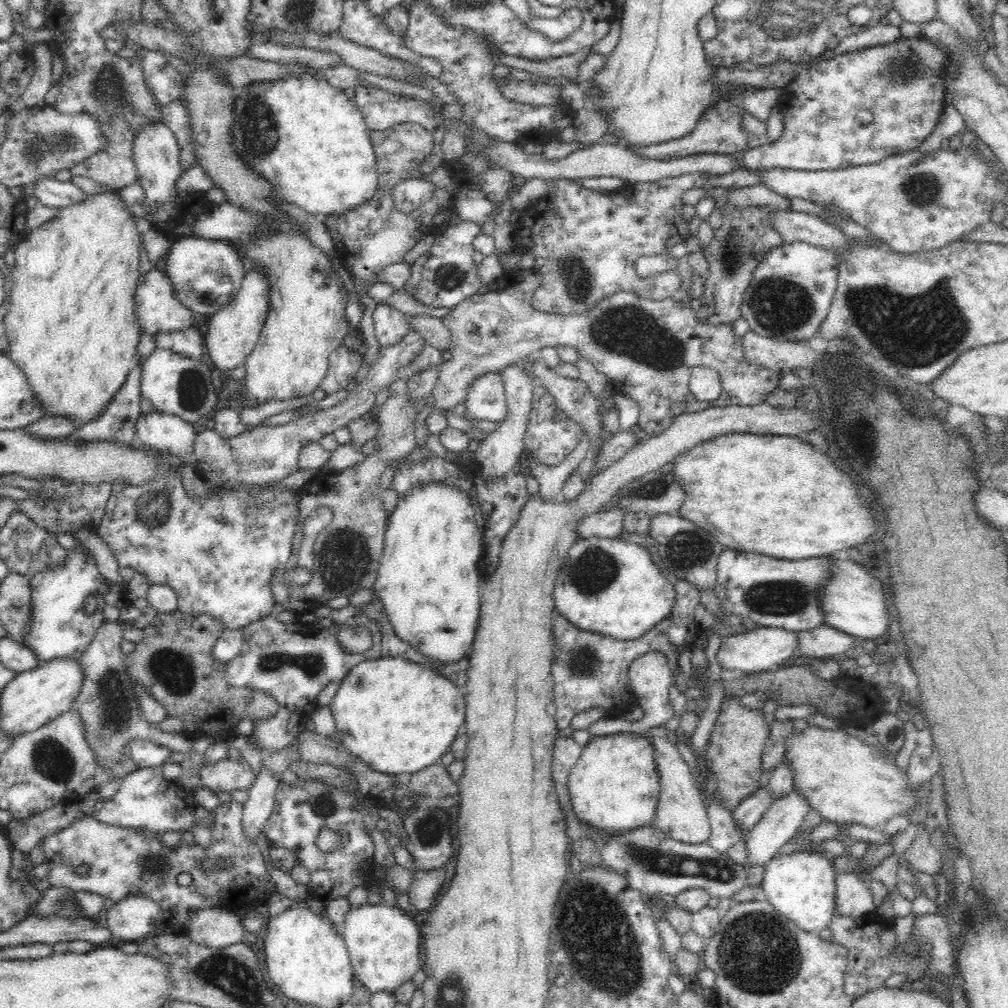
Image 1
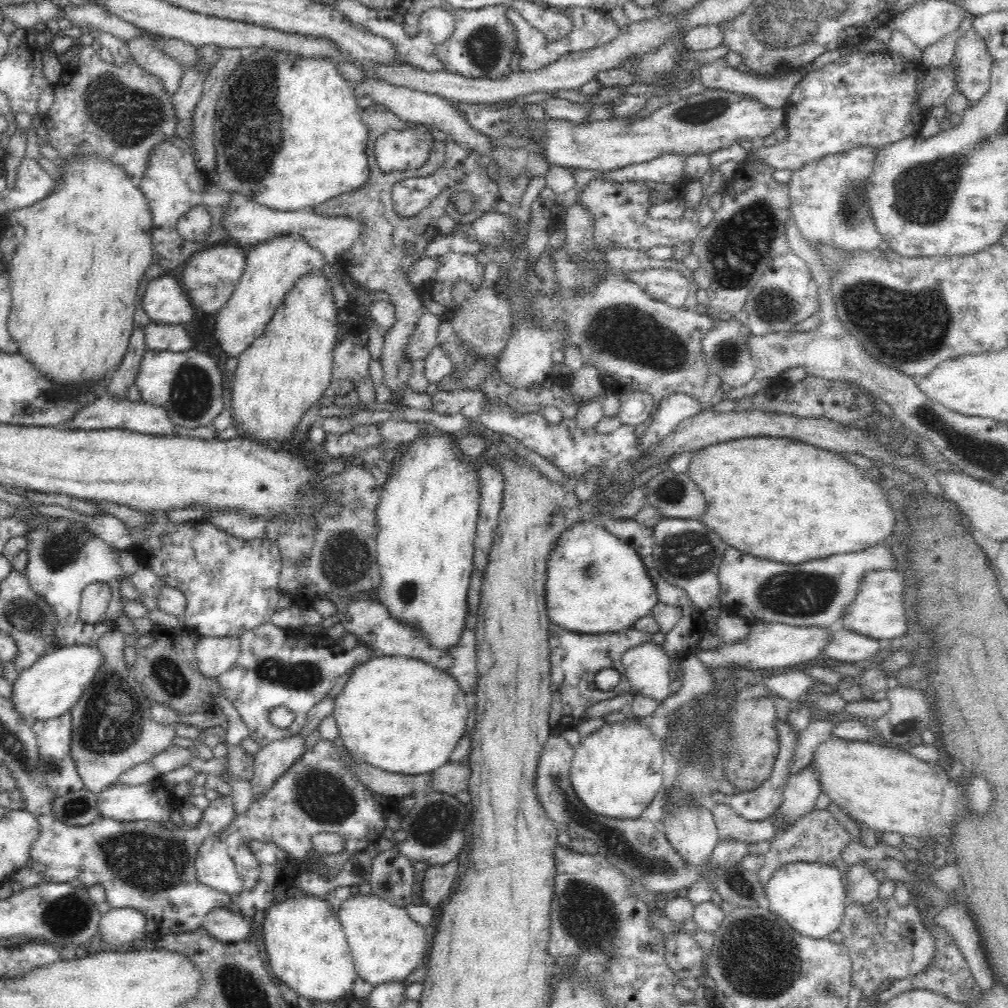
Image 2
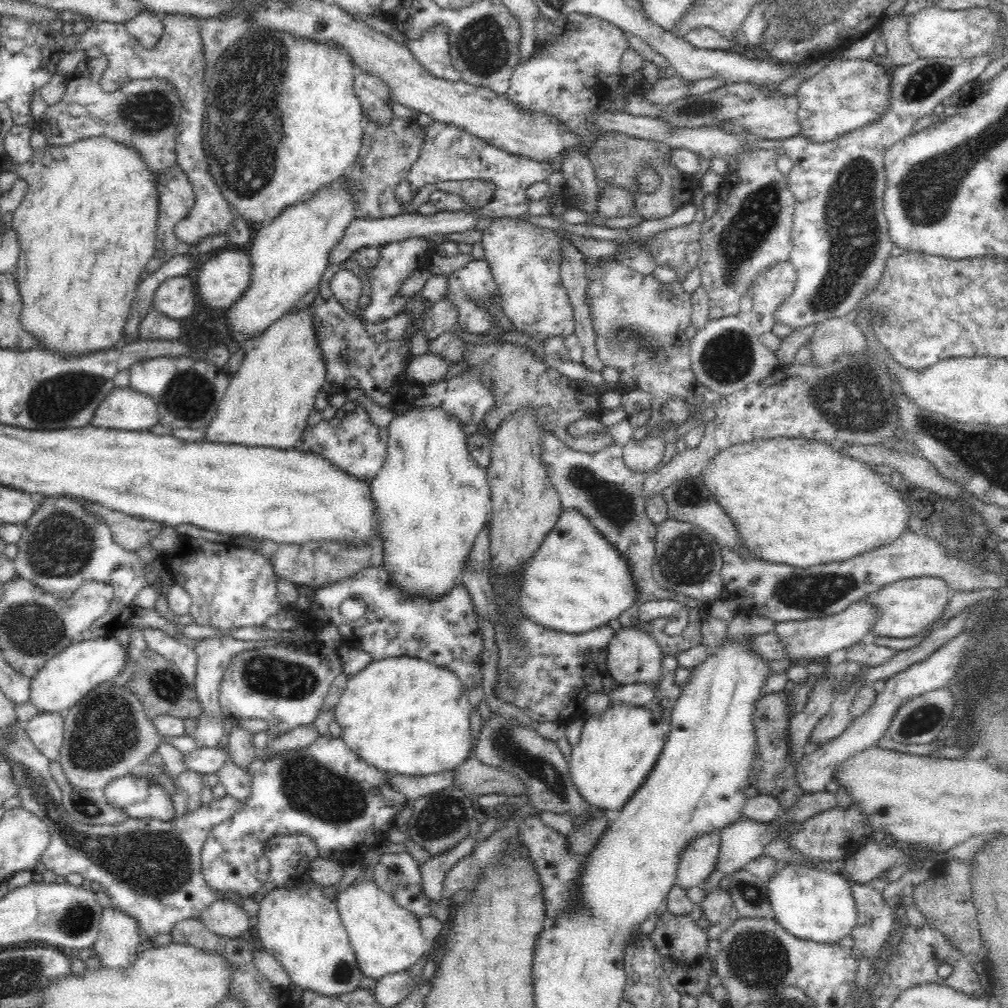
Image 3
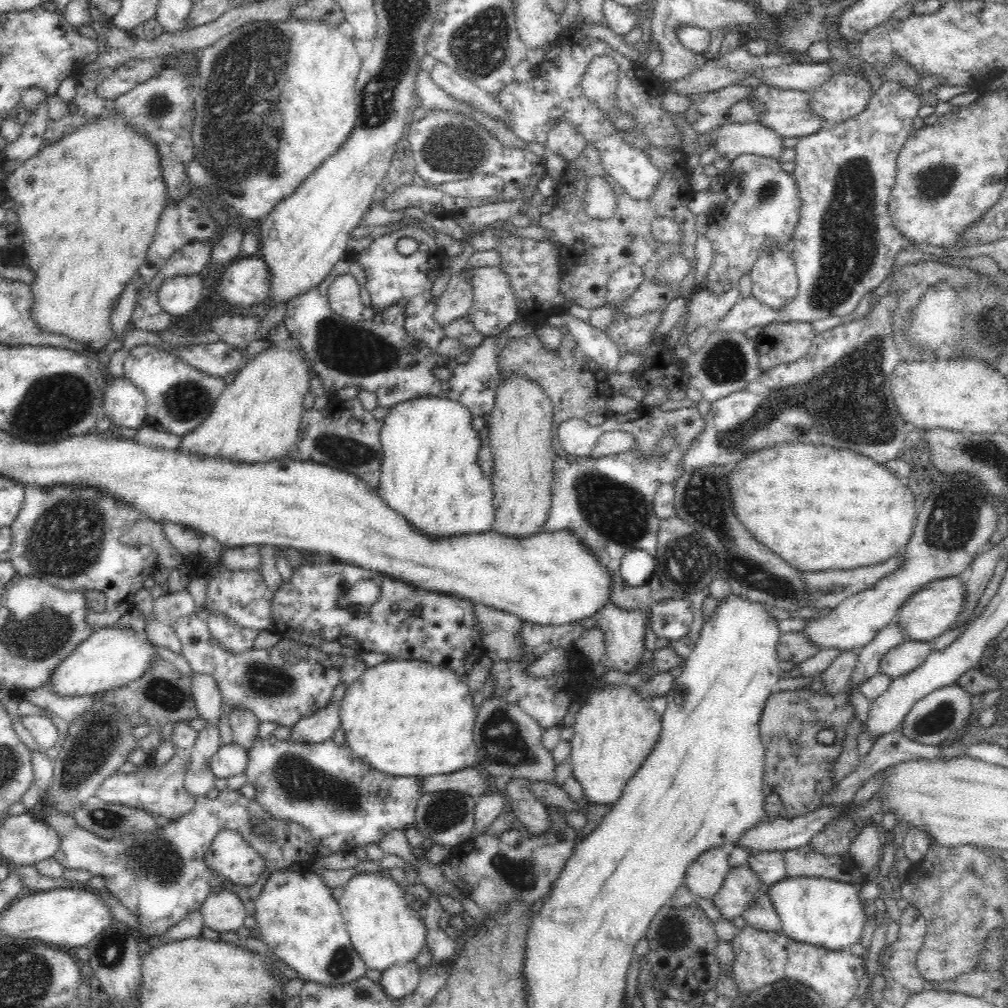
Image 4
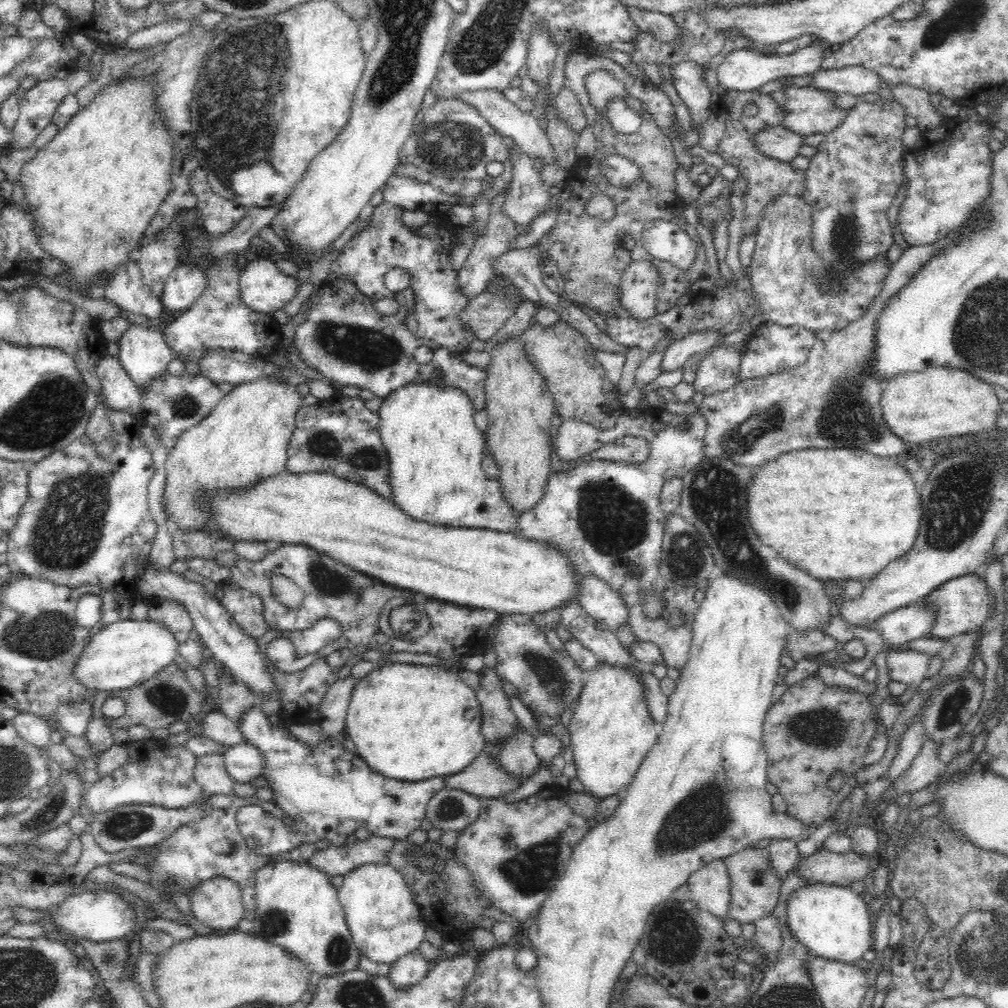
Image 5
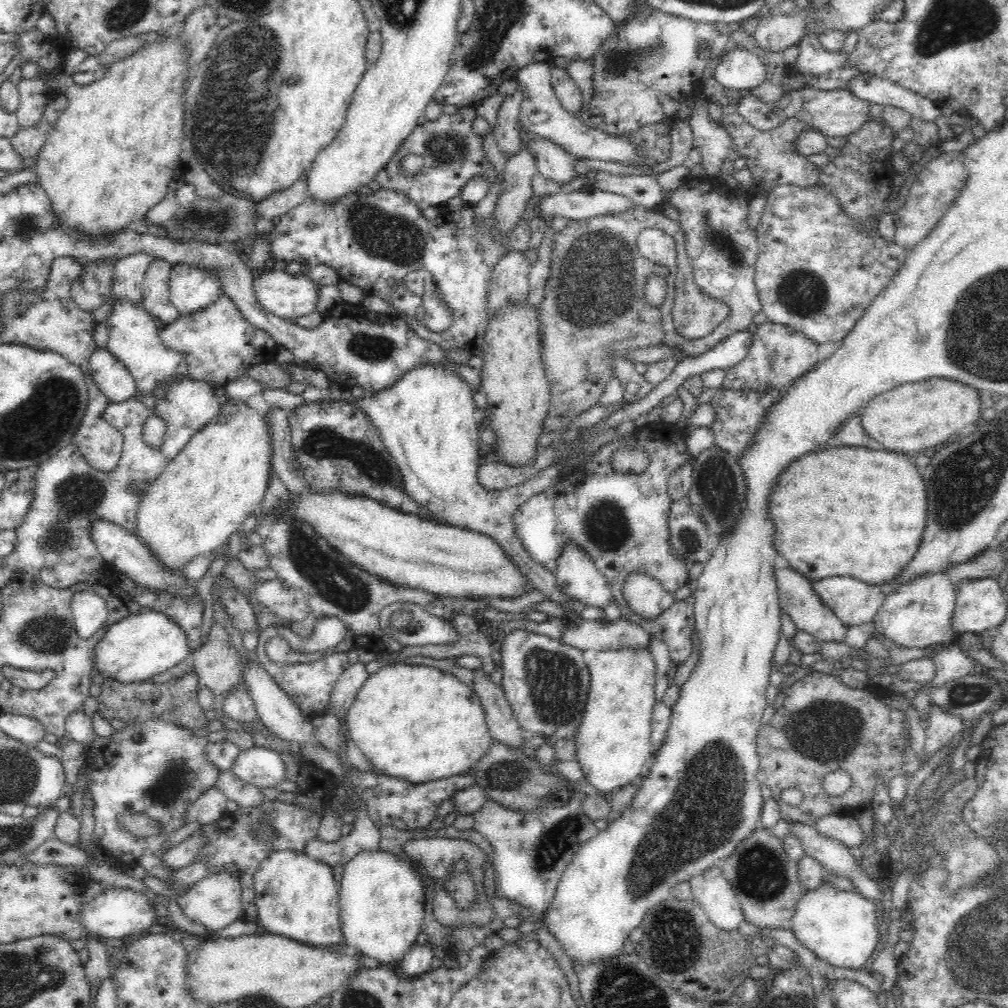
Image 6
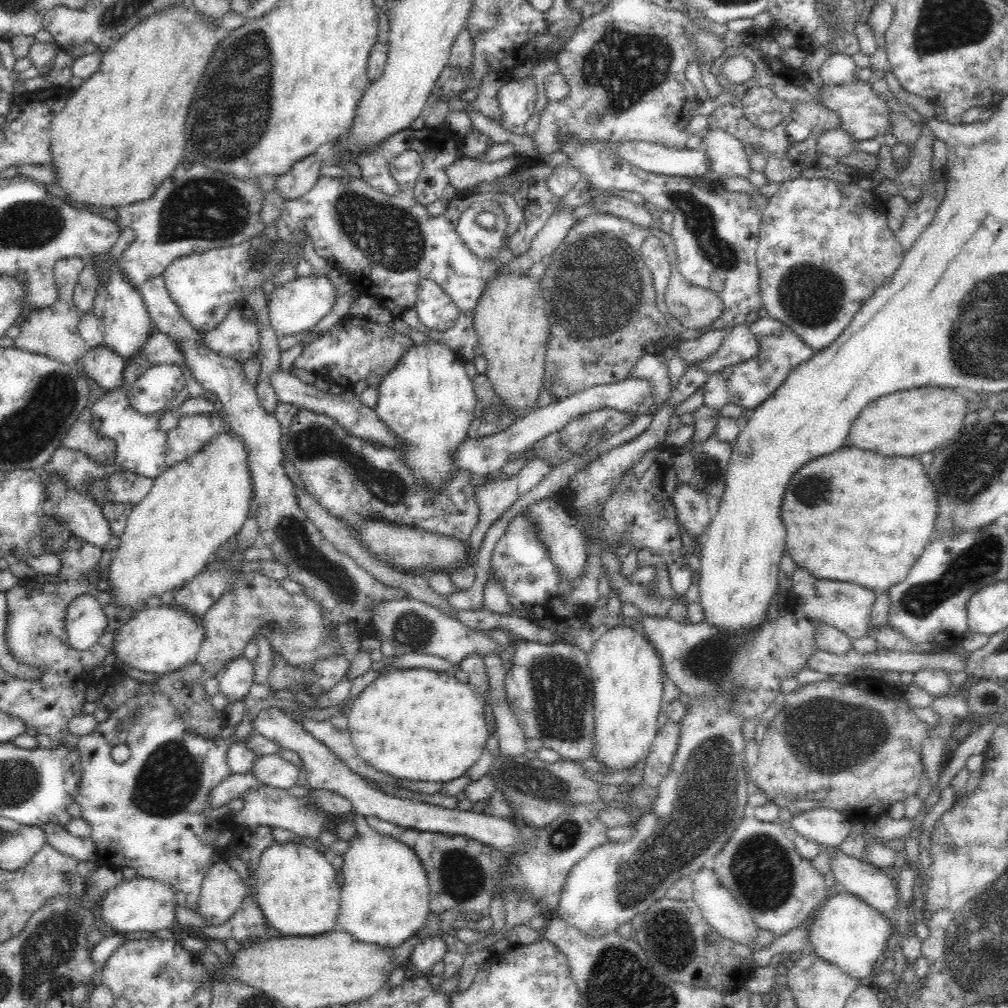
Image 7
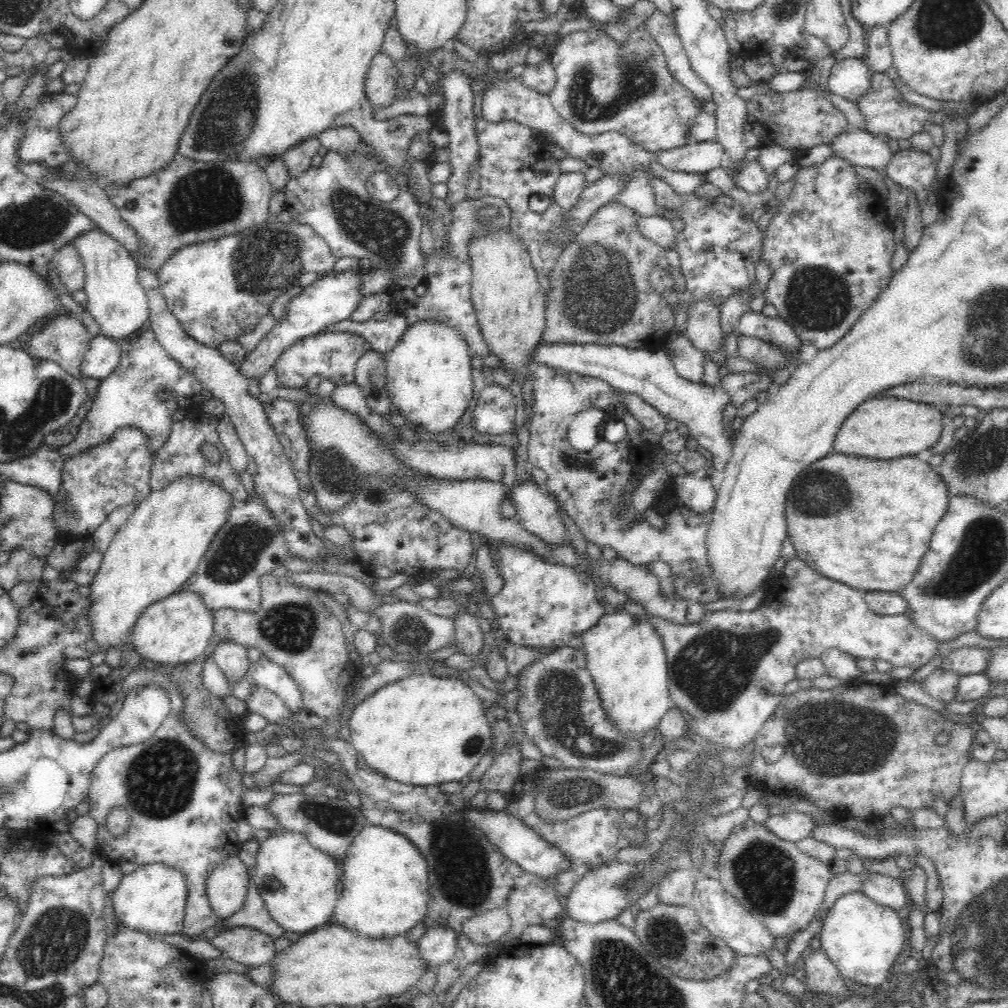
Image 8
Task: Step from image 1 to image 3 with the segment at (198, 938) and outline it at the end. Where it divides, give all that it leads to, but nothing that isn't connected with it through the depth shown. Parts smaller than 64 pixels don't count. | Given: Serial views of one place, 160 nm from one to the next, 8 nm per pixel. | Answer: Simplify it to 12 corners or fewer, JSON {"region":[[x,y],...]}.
{"region":[[214,900],[200,919],[208,930],[237,939],[249,914],[231,900]]}

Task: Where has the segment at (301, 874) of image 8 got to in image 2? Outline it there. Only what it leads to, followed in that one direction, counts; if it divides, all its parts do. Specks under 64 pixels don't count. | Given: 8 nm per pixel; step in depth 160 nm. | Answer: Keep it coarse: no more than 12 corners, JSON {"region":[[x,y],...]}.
{"region":[[324,897],[273,903],[263,938],[276,981],[309,1000],[358,977]]}

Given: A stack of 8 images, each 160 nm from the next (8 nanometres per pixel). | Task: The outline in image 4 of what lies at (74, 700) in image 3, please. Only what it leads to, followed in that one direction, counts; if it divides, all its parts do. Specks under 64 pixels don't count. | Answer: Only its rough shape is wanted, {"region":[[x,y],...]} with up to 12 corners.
{"region":[[94,631],[46,688],[86,696],[126,686],[158,660],[144,634]]}

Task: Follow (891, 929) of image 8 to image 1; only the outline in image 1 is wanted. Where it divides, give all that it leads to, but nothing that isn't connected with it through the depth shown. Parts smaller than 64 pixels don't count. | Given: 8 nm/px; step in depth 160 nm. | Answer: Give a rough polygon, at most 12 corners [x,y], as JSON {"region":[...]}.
{"region":[[822,851],[775,856],[763,898],[802,930],[828,928],[836,868]]}

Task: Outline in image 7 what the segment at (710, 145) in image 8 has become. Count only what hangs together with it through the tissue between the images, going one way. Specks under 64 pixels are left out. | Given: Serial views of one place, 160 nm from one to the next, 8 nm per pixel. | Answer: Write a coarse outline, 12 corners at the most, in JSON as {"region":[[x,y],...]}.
{"region":[[618,142],[634,167],[667,176],[702,177],[705,151]]}

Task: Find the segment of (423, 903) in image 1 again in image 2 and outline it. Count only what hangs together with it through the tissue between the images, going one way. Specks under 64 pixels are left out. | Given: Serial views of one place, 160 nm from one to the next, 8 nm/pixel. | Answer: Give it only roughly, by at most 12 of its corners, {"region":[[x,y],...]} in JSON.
{"region":[[458,864],[431,865],[419,876],[431,907],[454,892]]}

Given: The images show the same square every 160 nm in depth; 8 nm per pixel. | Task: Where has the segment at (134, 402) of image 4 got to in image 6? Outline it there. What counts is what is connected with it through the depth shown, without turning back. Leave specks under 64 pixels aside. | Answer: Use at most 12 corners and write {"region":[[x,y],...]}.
{"region":[[108,349],[89,360],[94,383],[109,402],[137,392],[130,371]]}

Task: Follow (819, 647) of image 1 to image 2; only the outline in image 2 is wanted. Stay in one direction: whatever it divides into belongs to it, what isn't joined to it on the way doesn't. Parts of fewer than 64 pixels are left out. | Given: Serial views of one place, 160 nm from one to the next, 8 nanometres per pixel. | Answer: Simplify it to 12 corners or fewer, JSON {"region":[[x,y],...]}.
{"region":[[841,627],[824,656],[844,663],[878,655],[878,641]]}

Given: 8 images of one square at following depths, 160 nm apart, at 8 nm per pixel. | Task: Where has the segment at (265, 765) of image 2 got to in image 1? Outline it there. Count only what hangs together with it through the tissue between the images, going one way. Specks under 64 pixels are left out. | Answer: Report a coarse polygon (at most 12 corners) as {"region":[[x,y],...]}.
{"region":[[260,766],[248,799],[242,824],[254,843],[271,814],[280,778]]}

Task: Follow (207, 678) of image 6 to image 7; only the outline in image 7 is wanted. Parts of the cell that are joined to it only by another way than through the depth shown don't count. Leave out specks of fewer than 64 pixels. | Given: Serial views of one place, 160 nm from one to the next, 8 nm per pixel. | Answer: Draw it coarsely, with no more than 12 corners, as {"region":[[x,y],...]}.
{"region":[[258,570],[201,620],[217,676],[264,635],[286,665],[347,656],[322,607]]}

